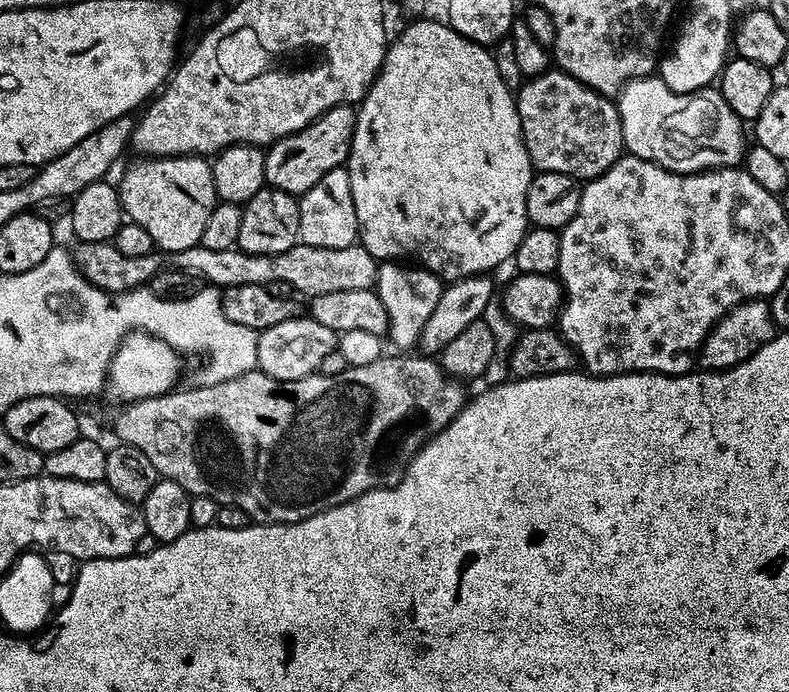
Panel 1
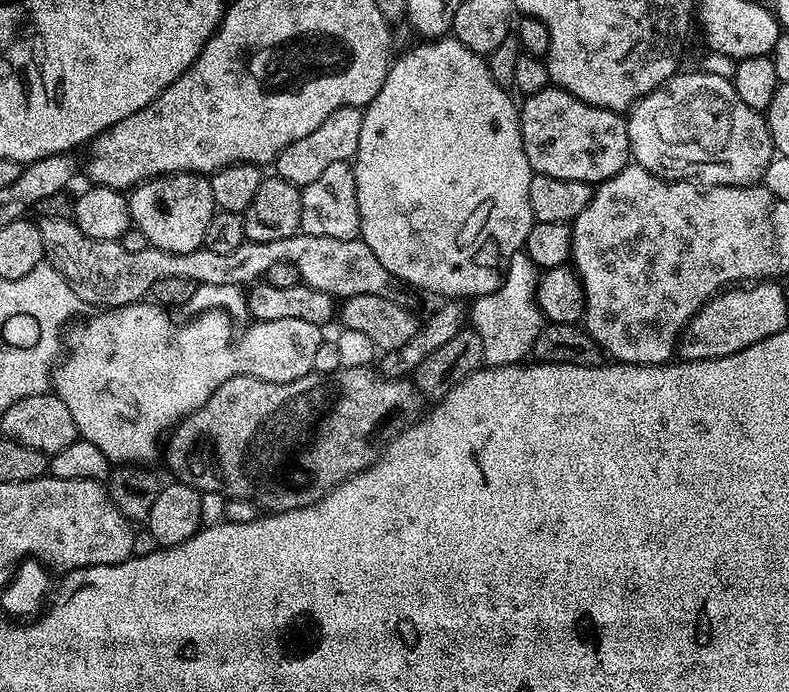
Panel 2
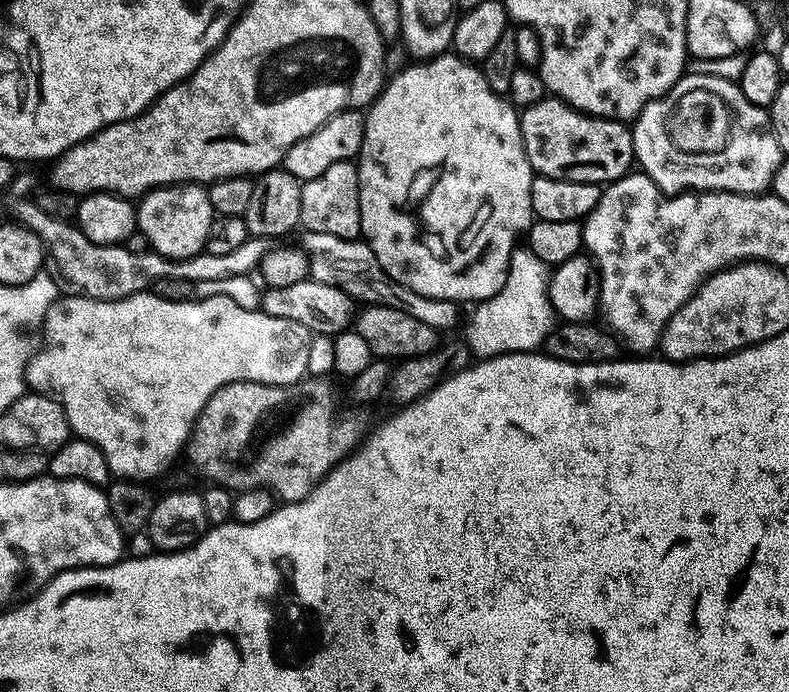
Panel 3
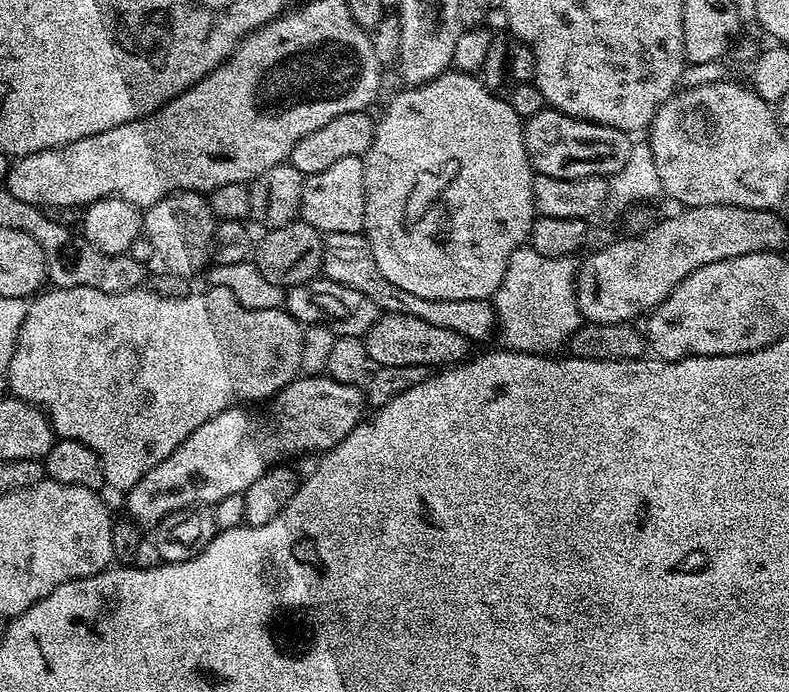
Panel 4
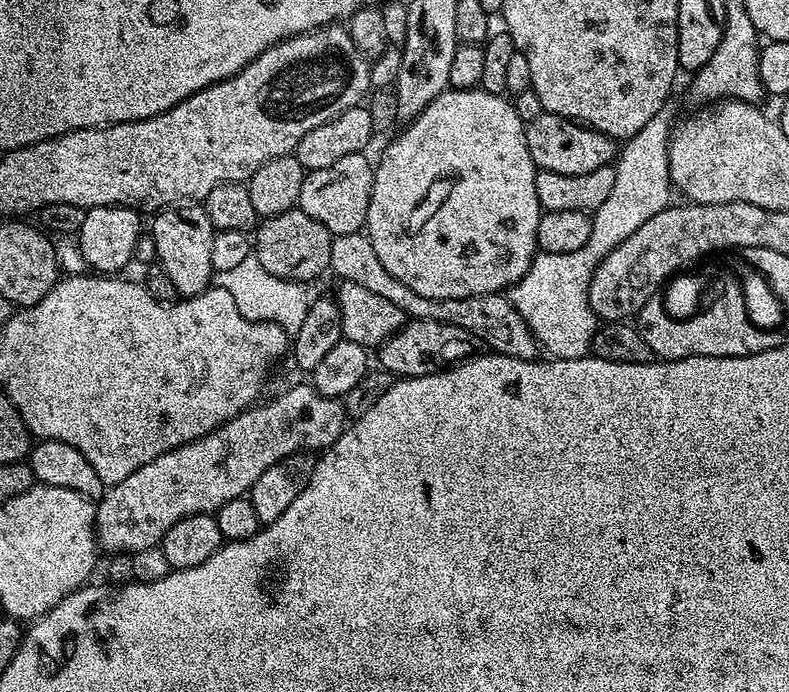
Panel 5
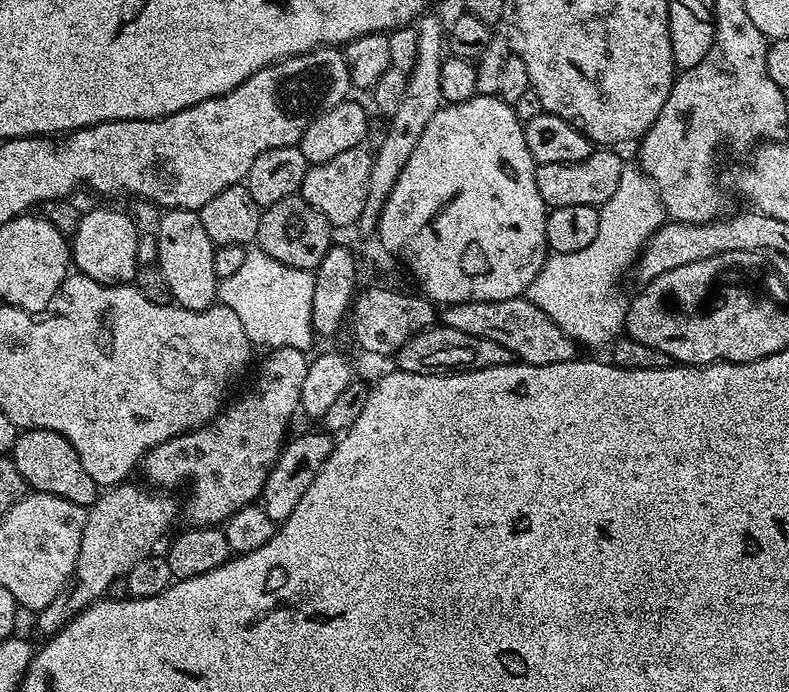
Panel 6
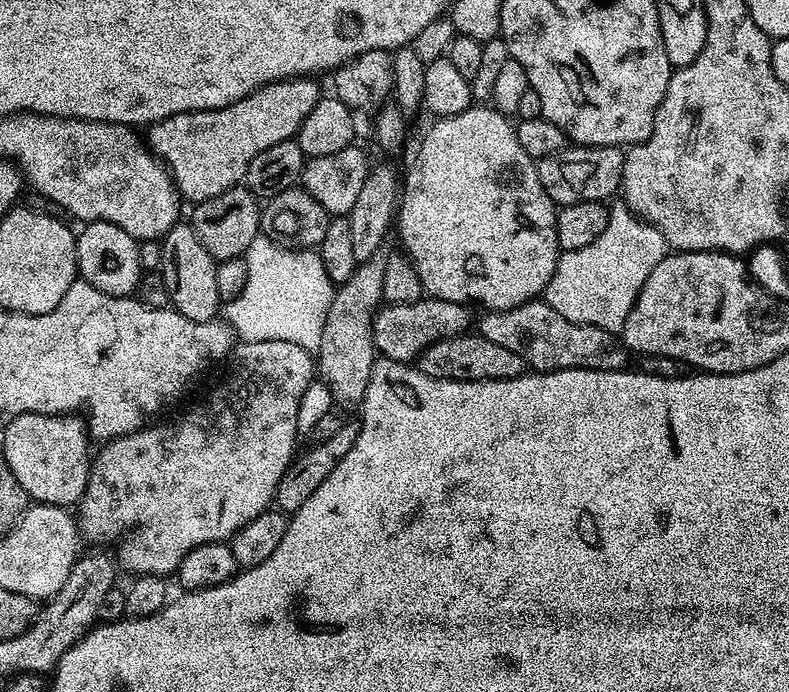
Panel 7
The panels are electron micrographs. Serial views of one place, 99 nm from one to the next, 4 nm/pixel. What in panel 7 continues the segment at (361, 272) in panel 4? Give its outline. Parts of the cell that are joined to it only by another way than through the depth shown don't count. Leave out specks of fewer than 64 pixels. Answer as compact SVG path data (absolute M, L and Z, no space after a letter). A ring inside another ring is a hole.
M537 298L501 312L488 310L483 315L478 320L478 335L490 338L490 342L495 342L497 346L520 355L525 365L537 372L589 368L614 373L629 367L630 353L613 333L598 326L567 321L543 299Z

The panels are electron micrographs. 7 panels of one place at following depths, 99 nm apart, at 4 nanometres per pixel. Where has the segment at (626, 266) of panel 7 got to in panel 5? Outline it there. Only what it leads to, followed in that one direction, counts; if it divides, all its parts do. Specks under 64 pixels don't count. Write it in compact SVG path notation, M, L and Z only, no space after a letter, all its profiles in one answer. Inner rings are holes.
M671 103L664 104L662 110L658 110L658 114L638 130L638 134L619 145L614 161L614 186L610 190L610 198L591 213L592 229L586 246L571 254L537 251L530 270L526 270L518 283L507 289L506 295L514 310L518 310L535 334L537 343L553 359L580 360L591 353L593 336L600 325L599 317L590 306L590 282L594 278L594 270L598 270L606 254L626 242L642 222L650 222L654 214L673 203L674 185L668 169L668 141L674 131L672 107Z

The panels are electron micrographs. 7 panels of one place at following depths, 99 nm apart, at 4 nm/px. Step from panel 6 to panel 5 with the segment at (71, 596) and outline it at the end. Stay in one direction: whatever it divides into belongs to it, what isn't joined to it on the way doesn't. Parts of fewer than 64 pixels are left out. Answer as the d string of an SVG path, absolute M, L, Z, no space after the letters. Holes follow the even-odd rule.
M311 383L296 384L285 392L280 392L276 400L257 402L251 408L245 408L220 428L207 432L188 444L171 448L166 454L154 458L154 462L146 462L146 466L138 466L130 478L122 478L122 482L111 485L96 504L96 543L105 553L115 554L127 552L133 554L147 547L159 545L160 539L174 526L174 522L182 522L182 518L193 516L199 512L215 514L230 498L251 493L254 482L266 474L270 466L282 462L295 452L309 454L319 453L331 448L344 432L346 413L339 399L323 396Z

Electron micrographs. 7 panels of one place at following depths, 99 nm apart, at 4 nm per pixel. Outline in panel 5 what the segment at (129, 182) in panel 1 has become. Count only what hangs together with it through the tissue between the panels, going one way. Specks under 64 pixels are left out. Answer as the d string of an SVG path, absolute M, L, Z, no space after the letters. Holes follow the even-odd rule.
M180 202L160 209L151 217L150 233L157 247L156 259L160 267L170 274L177 293L181 297L201 296L213 283L210 253L214 247L214 229L206 218L203 207L196 202Z

